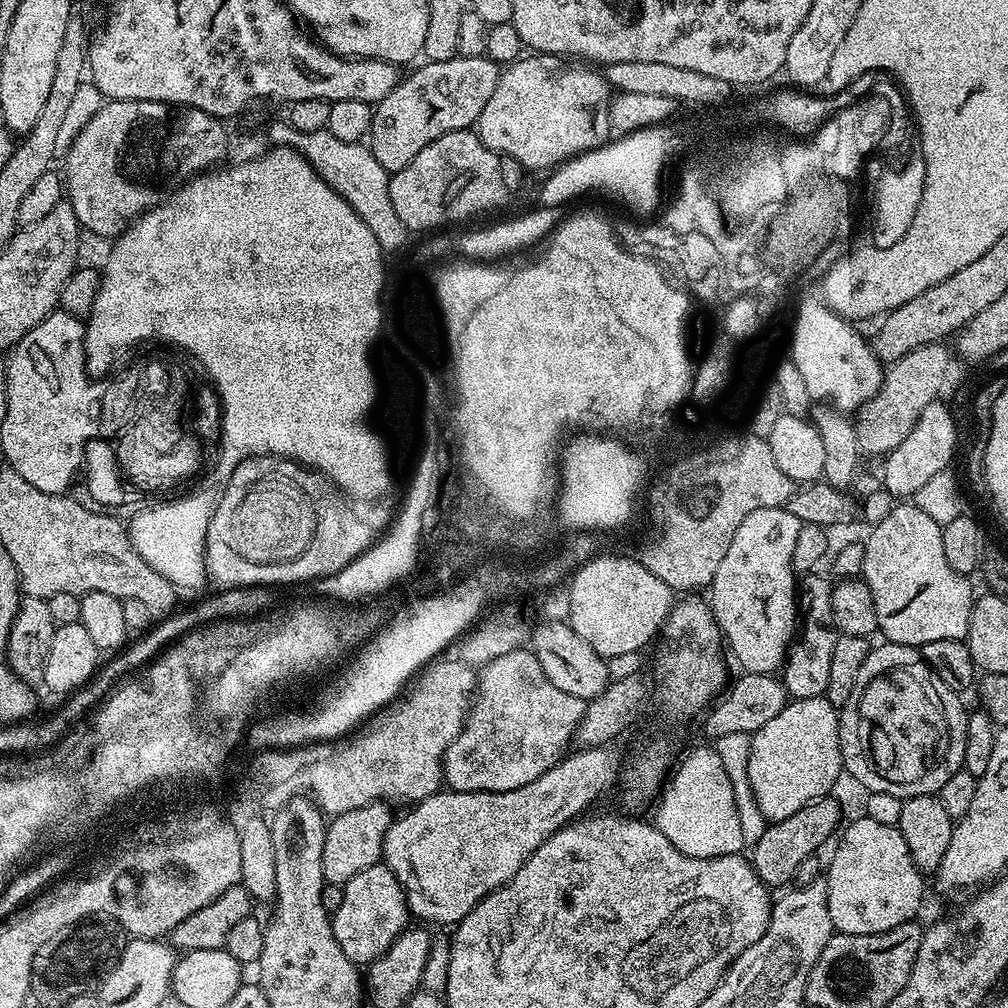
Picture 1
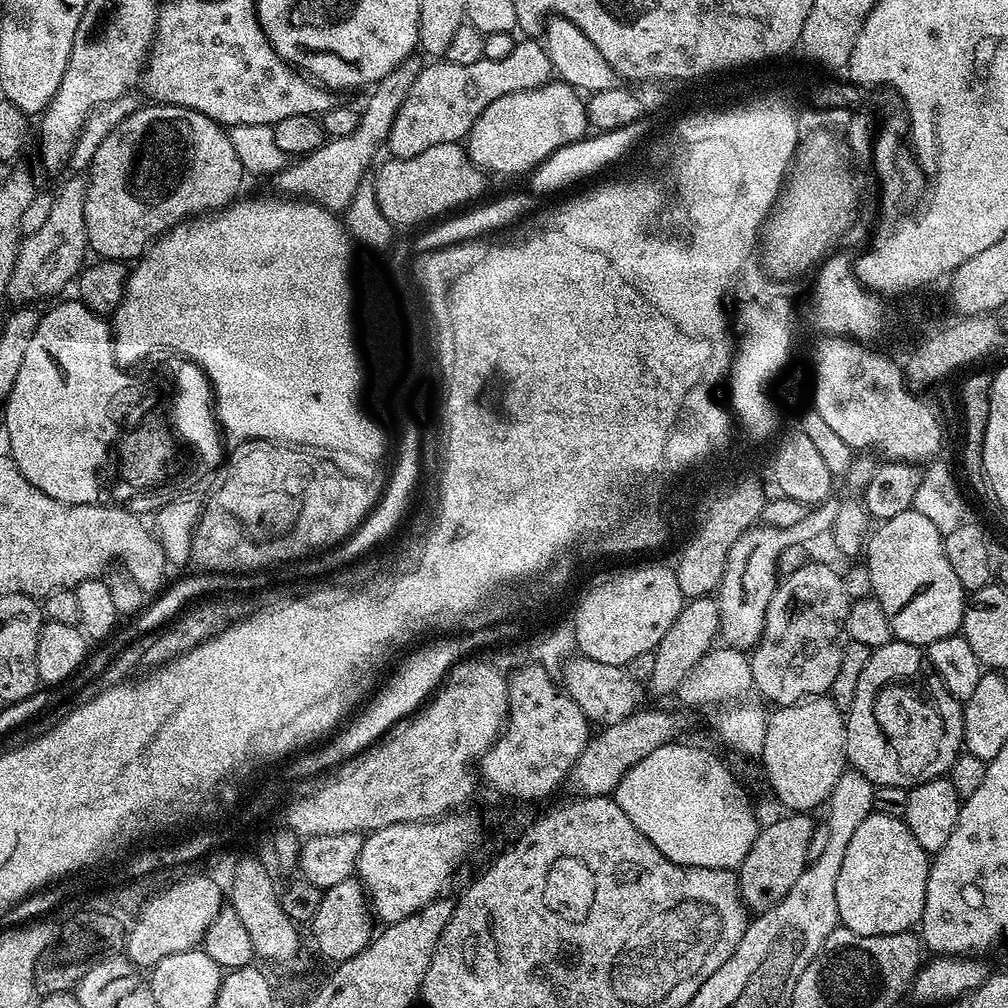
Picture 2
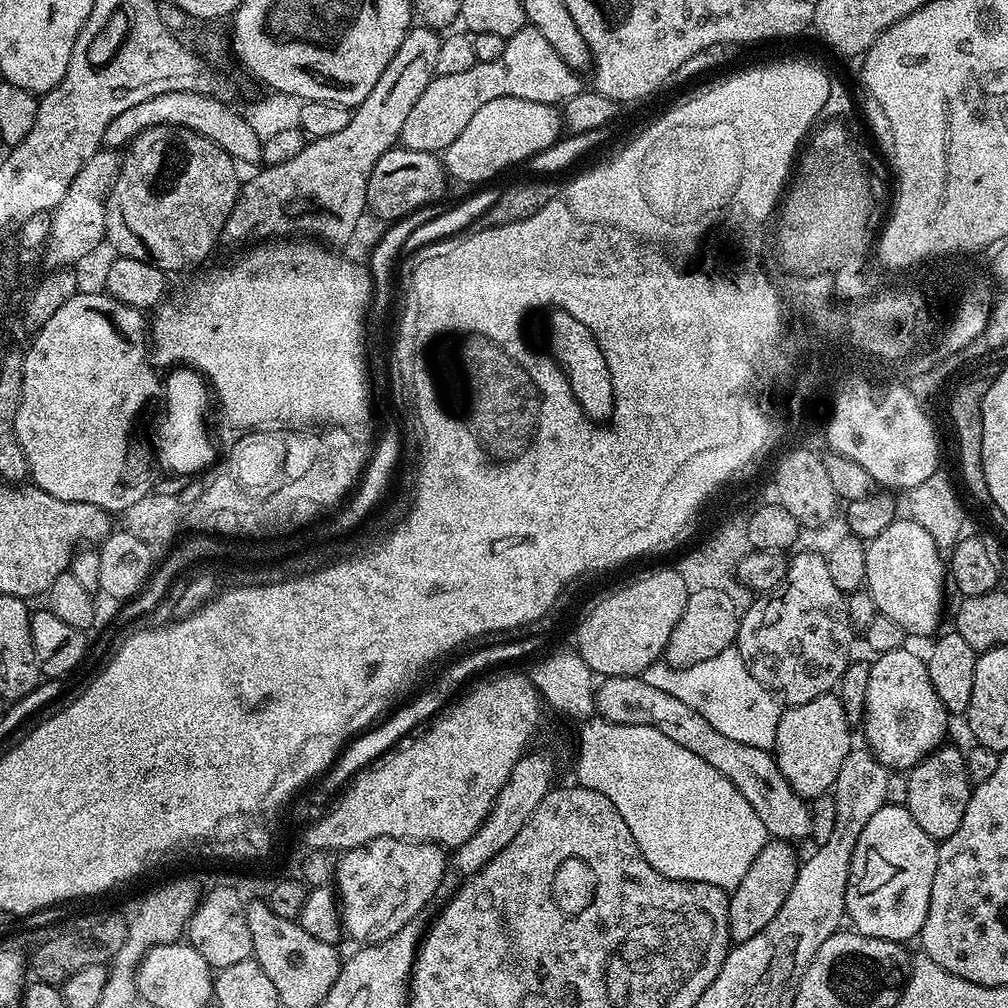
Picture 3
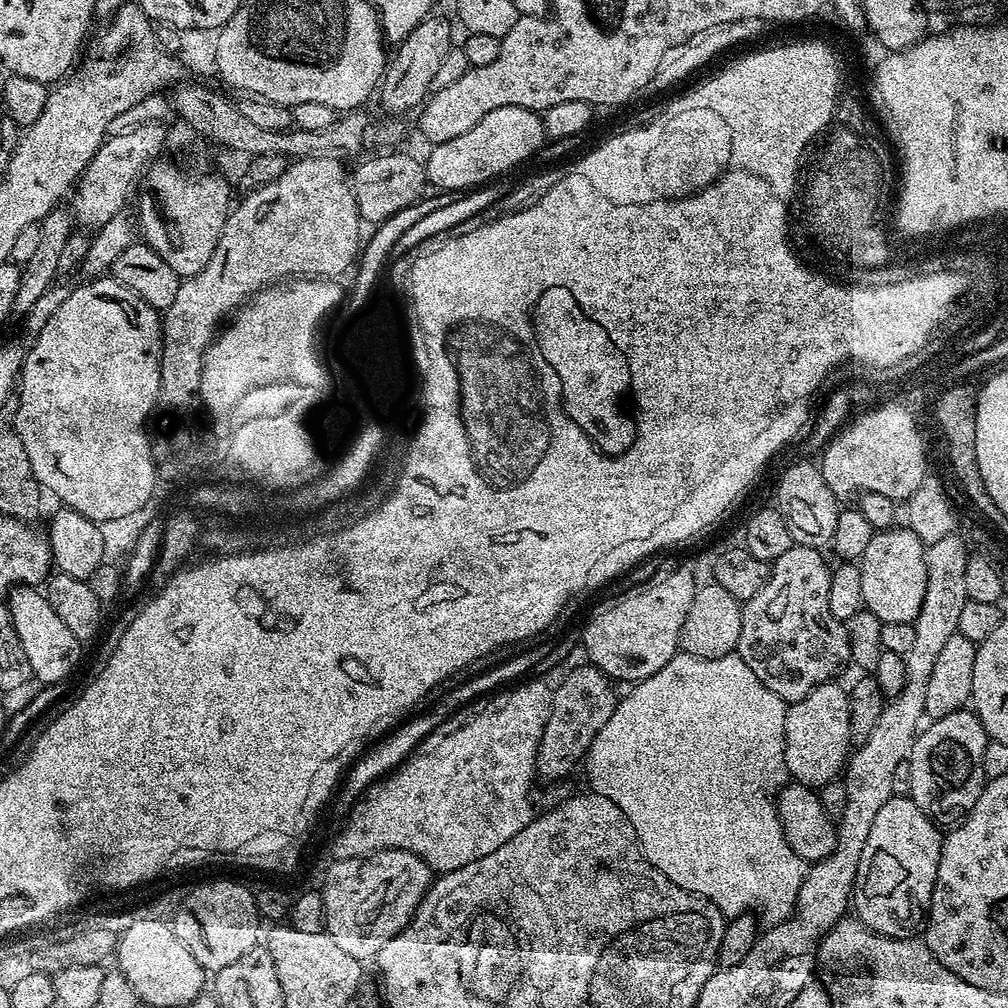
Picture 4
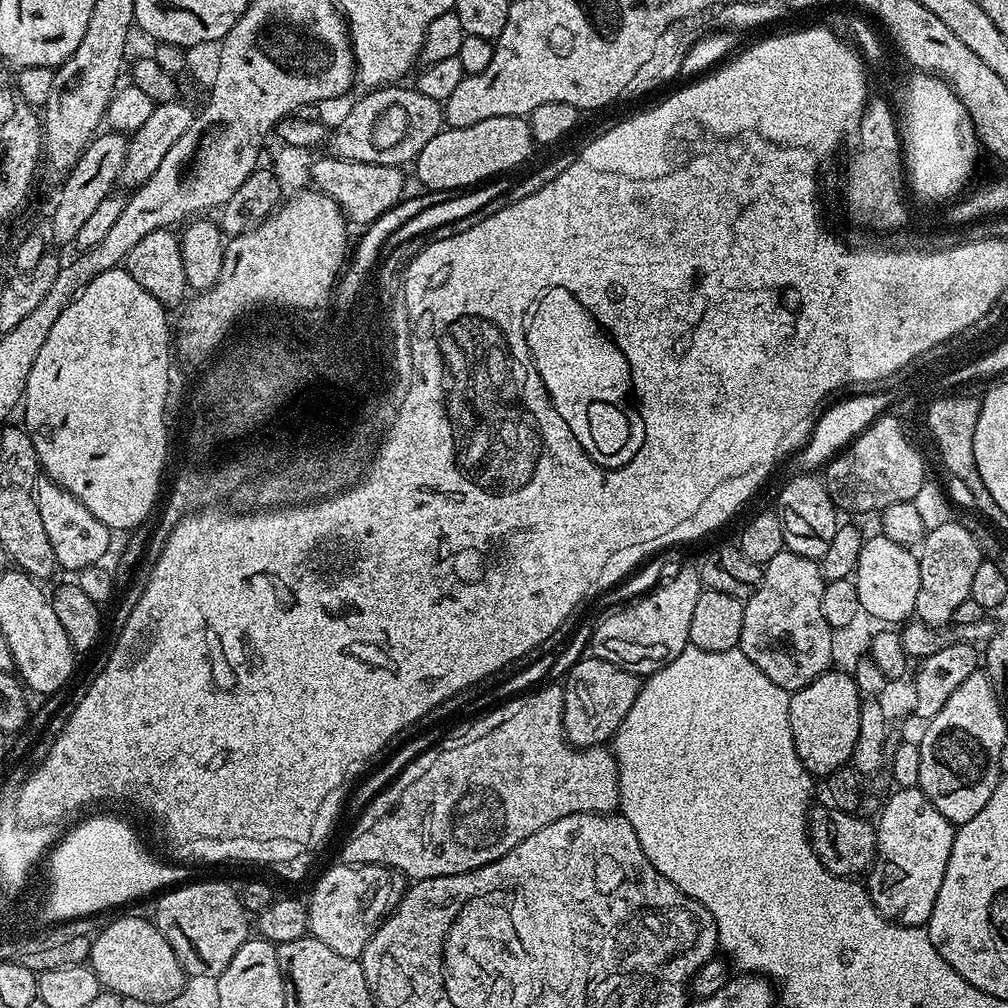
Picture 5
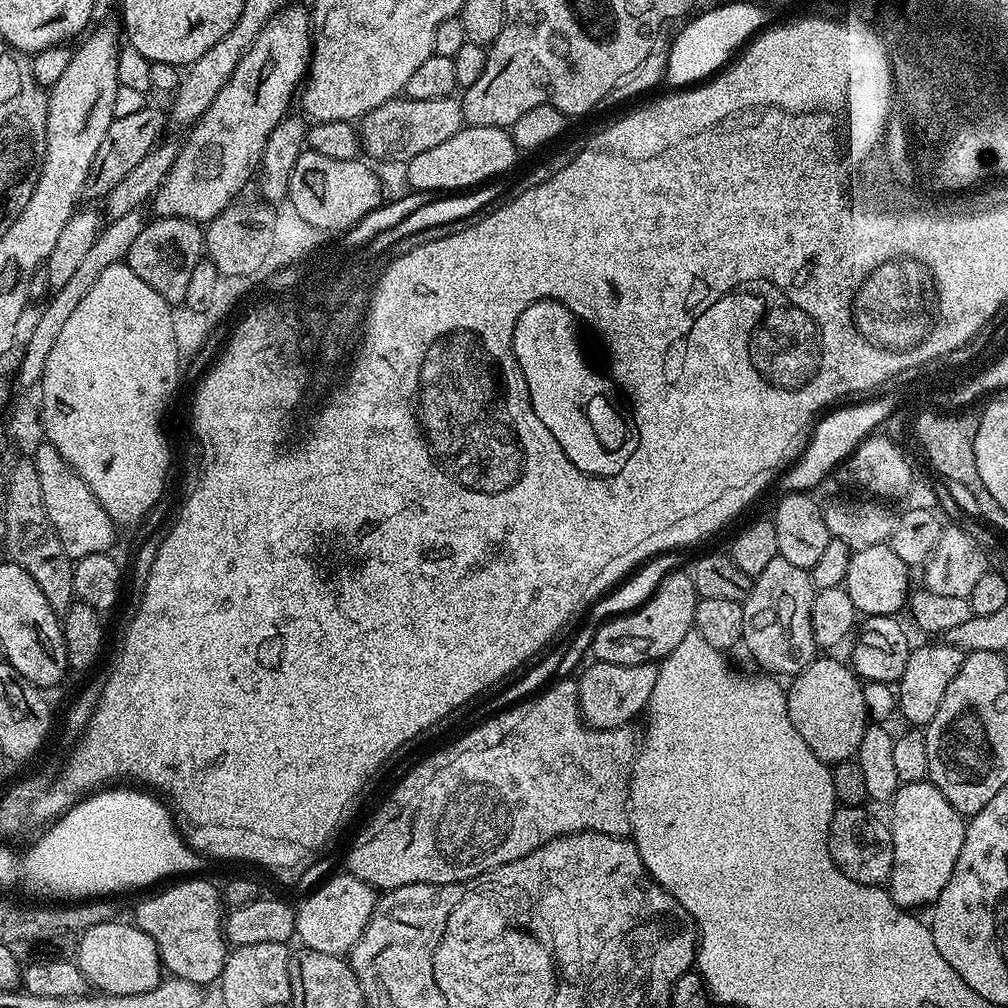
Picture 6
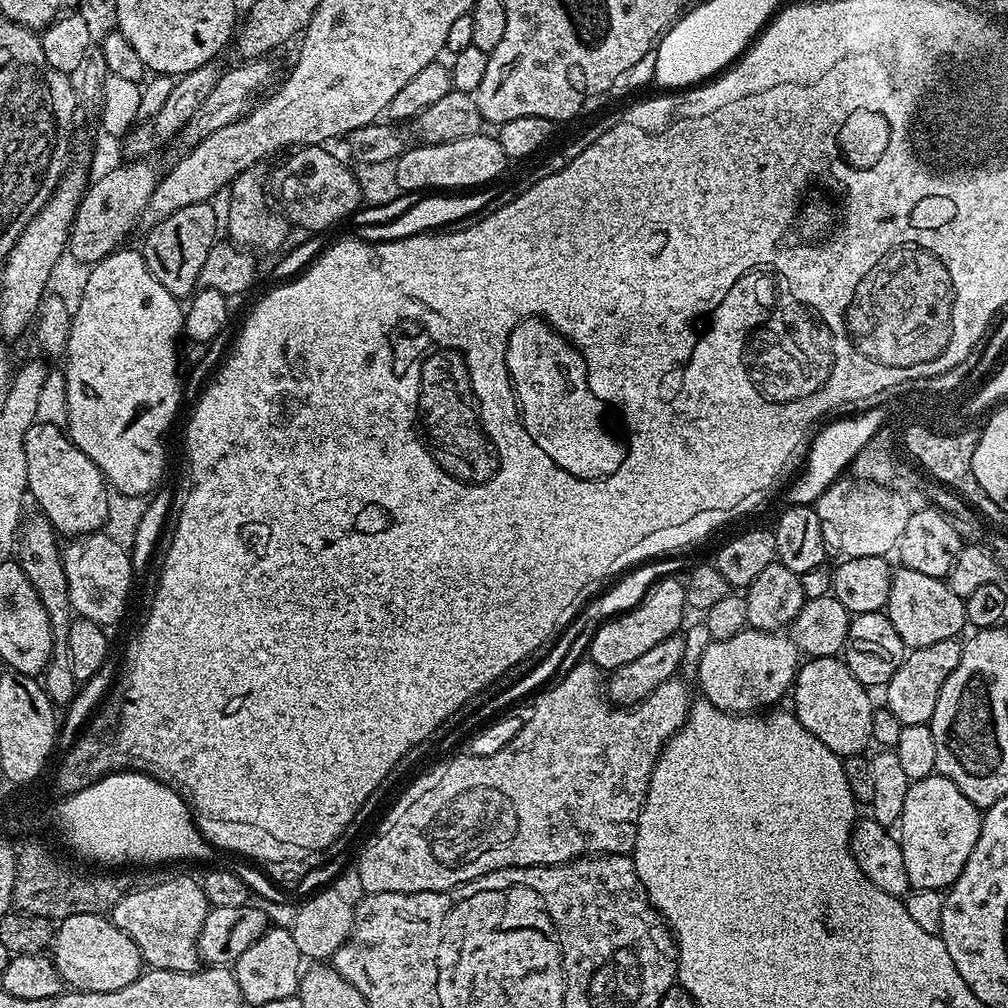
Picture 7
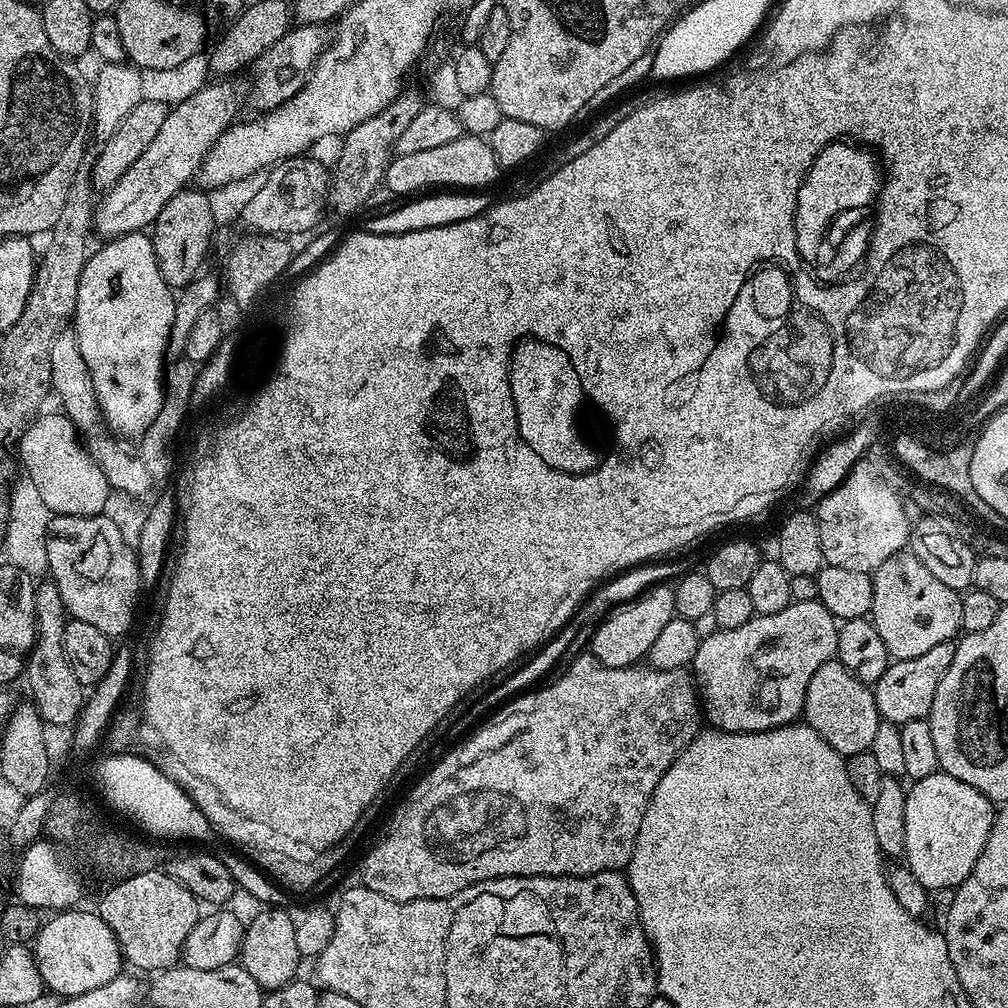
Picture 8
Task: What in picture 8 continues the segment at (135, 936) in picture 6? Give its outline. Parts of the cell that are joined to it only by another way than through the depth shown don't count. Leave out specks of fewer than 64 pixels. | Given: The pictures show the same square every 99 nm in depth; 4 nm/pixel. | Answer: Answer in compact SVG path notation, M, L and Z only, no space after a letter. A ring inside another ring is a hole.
M60 910L49 915L52 917L41 923L40 933L34 941L38 974L42 974L45 989L49 993L57 992L60 998L98 990L98 986L106 986L122 972L122 957L114 930L110 930L95 911L80 911Z

